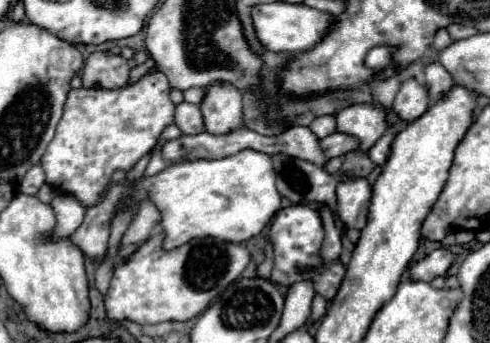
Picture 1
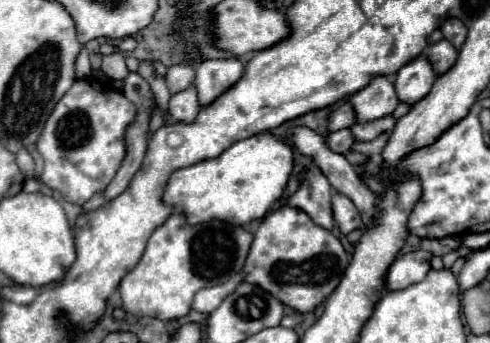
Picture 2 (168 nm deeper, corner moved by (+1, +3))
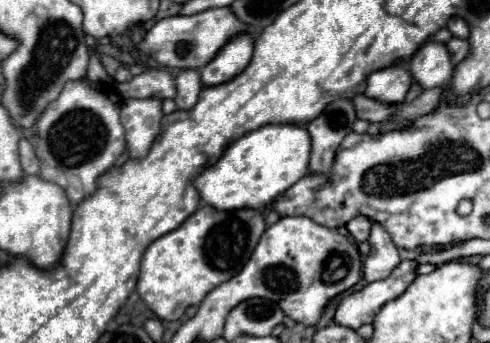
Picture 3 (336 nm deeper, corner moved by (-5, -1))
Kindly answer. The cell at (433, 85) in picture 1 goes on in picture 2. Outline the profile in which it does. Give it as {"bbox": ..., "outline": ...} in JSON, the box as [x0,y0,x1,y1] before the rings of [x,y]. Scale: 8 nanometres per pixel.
{"bbox":[426,40,458,74],"outline":[[[440,40],[440,42],[432,44],[432,46],[428,46],[426,56],[428,56],[430,64],[434,66],[434,70],[436,70],[438,74],[444,74],[444,72],[450,70],[452,64],[456,62],[458,50],[456,50],[448,40]]]}

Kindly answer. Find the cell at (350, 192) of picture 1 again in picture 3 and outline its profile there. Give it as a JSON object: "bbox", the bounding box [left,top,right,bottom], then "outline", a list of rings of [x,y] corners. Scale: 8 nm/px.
{"bbox":[346,216,370,242],"outline":[[[354,216],[348,224],[346,224],[350,236],[356,240],[356,242],[364,242],[370,234],[370,220],[366,216]]]}

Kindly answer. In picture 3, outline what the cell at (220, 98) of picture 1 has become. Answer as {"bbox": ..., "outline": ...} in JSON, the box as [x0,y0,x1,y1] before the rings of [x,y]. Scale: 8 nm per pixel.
{"bbox":[200,34,254,86],"outline":[[[240,34],[238,38],[230,40],[218,52],[218,56],[202,68],[200,78],[204,86],[224,84],[232,80],[232,76],[238,76],[248,66],[248,60],[252,60],[252,48],[254,40],[250,34]]]}

